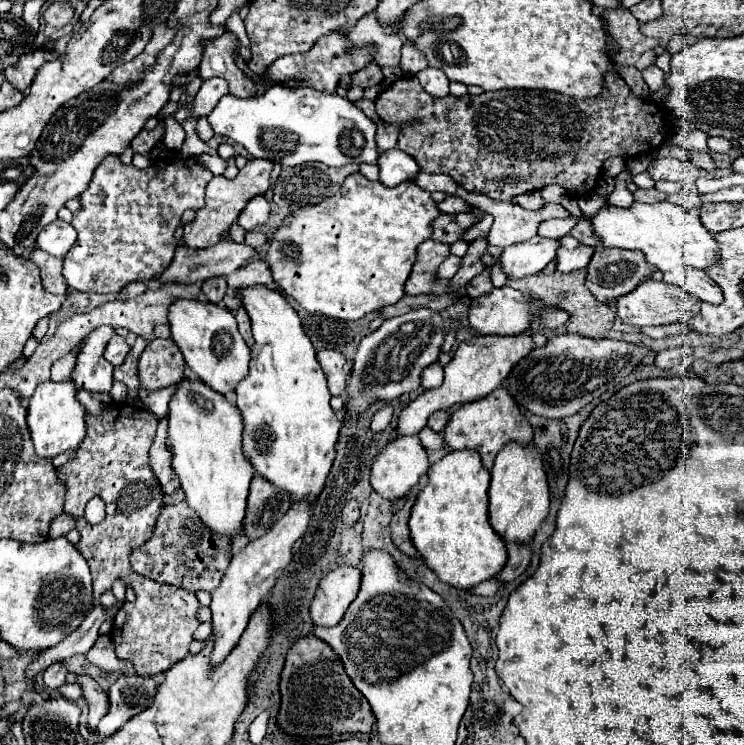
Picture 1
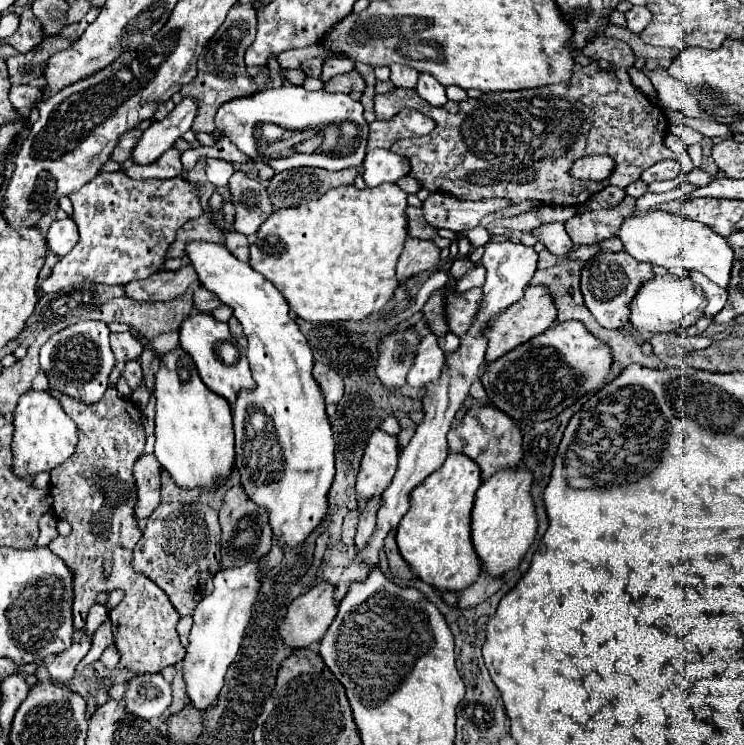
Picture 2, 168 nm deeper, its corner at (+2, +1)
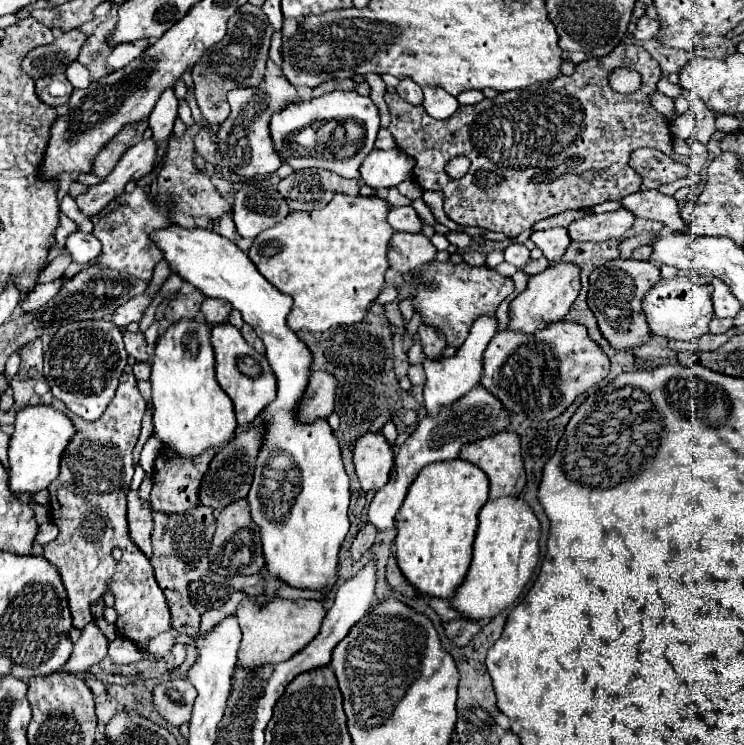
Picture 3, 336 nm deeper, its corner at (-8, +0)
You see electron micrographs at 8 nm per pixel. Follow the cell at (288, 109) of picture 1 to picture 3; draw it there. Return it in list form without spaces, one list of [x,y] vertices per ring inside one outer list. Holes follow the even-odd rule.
[[[330,92],[324,94],[320,98],[312,98],[308,102],[300,102],[300,104],[290,104],[284,110],[276,112],[272,116],[272,124],[270,124],[270,134],[272,134],[272,142],[276,146],[276,152],[280,154],[280,158],[284,162],[288,162],[294,170],[302,170],[302,168],[322,168],[322,170],[332,170],[344,178],[360,178],[358,168],[360,162],[374,150],[374,140],[376,134],[380,130],[380,118],[378,118],[378,108],[376,104],[368,98],[368,96],[360,96],[358,92]],[[328,120],[336,120],[336,122],[348,122],[348,140],[346,146],[330,146],[328,150],[324,150],[322,154],[316,154],[316,150],[308,152],[304,148],[300,148],[294,142],[294,136],[302,130],[302,124],[314,124],[314,122],[328,122]]]

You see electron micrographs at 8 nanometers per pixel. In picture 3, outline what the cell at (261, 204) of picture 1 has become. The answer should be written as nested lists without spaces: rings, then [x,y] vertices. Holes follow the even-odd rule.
[[[260,182],[244,184],[234,196],[232,218],[238,234],[244,238],[256,238],[260,232],[272,228],[288,214],[290,208],[280,192]]]

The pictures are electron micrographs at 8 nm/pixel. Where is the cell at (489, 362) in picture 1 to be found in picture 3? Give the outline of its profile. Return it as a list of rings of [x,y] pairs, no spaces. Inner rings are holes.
[[[558,262],[548,266],[544,272],[530,278],[528,288],[510,304],[510,324],[508,330],[522,330],[522,332],[536,332],[544,328],[548,322],[562,320],[572,302],[580,292],[580,266],[572,262]]]

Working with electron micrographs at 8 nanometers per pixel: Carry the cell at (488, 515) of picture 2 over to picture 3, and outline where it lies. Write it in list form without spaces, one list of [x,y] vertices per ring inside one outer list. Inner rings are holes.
[[[506,496],[486,502],[478,514],[478,532],[472,548],[472,564],[450,598],[450,606],[466,620],[488,622],[514,604],[528,584],[538,562],[540,522],[522,498]]]

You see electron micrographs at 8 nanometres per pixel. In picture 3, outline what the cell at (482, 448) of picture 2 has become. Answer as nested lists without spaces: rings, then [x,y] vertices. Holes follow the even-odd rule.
[[[504,430],[496,436],[484,438],[474,444],[466,444],[462,448],[460,458],[478,466],[488,476],[488,480],[490,480],[488,498],[490,500],[496,500],[502,496],[520,496],[522,490],[526,488],[526,472],[524,472],[524,462],[522,462],[522,454],[520,454],[520,438],[510,430]]]

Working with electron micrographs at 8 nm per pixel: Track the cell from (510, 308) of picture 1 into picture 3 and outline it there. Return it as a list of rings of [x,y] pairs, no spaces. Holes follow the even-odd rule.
[[[428,262],[424,268],[416,268],[416,272],[408,272],[402,276],[402,282],[396,286],[398,290],[398,302],[404,298],[414,296],[414,312],[422,316],[422,322],[426,326],[432,326],[440,330],[446,338],[448,346],[460,348],[464,344],[474,320],[480,316],[494,316],[498,304],[512,294],[514,282],[510,278],[500,276],[488,266],[468,266],[464,262],[452,264],[448,262]]]

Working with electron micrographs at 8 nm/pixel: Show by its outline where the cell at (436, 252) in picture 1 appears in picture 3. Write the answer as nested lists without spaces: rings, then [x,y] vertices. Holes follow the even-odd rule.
[[[396,232],[388,248],[390,268],[400,274],[406,274],[426,262],[432,262],[434,256],[436,256],[436,248],[424,234]]]

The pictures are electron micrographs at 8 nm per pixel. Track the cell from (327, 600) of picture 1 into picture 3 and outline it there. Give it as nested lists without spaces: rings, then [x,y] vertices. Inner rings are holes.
[[[244,598],[234,614],[242,628],[242,644],[238,652],[236,666],[256,670],[264,664],[280,664],[300,652],[320,630],[326,616],[322,600],[272,600],[266,604],[256,604],[254,598]]]

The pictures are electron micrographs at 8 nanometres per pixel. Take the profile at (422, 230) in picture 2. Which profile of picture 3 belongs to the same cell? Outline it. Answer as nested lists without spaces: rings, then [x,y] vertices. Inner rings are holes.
[[[400,206],[400,208],[392,208],[388,212],[388,224],[396,230],[396,232],[412,232],[418,234],[422,224],[420,218],[416,214],[416,210],[412,206]]]

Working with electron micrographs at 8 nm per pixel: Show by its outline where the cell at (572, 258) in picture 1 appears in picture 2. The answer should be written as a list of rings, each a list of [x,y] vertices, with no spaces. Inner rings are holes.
[[[548,223],[538,227],[538,239],[544,243],[544,247],[554,255],[568,255],[574,247],[570,235],[566,235],[564,223]]]

